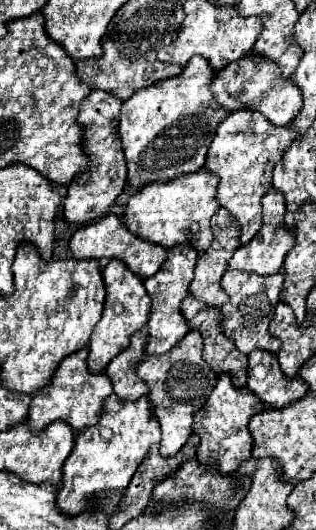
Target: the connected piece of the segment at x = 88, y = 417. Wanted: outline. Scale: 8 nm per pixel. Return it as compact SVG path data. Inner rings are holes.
M82 348L74 354L70 354L70 358L66 358L58 366L54 380L46 388L42 388L38 394L32 396L30 414L26 420L26 426L30 428L30 432L40 434L48 424L58 422L58 420L66 422L74 432L80 432L80 430L86 430L86 428L98 424L104 400L112 394L112 386L104 374L88 372L86 356L88 356L88 348Z

